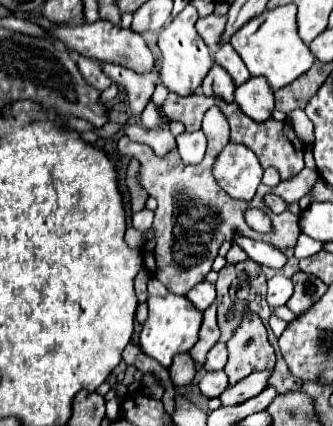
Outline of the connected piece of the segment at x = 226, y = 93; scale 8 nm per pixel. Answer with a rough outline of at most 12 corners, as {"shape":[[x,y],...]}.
{"shape":[[215,64],[201,90],[207,96],[233,102],[235,82]]}

